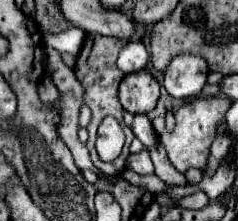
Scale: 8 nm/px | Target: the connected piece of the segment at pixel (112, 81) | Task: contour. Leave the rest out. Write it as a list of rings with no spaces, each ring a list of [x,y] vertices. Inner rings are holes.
[[[91,33],[91,35],[85,37],[85,45],[83,45],[83,49],[81,49],[81,53],[79,53],[79,59],[77,59],[77,63],[75,63],[75,75],[77,75],[77,79],[81,81],[81,85],[85,87],[85,105],[93,111],[93,119],[91,119],[91,123],[89,123],[89,127],[87,127],[88,140],[86,145],[89,149],[89,153],[91,153],[93,163],[95,163],[103,173],[107,173],[107,175],[119,175],[119,173],[123,173],[125,163],[127,163],[127,155],[129,155],[129,143],[133,141],[131,129],[123,123],[123,107],[121,107],[121,103],[119,103],[119,99],[117,99],[117,89],[119,89],[119,85],[121,85],[125,73],[115,65],[115,61],[117,61],[117,55],[121,53],[121,49],[123,49],[127,43],[129,43],[129,41],[119,41],[119,39],[113,39],[113,37],[103,37],[103,35],[93,35],[93,33]],[[107,115],[113,115],[113,117],[121,123],[124,134],[127,135],[127,143],[124,144],[121,157],[117,157],[113,163],[103,163],[103,161],[99,161],[99,159],[97,159],[97,153],[95,153],[95,131],[97,131],[101,119],[107,117]]]

